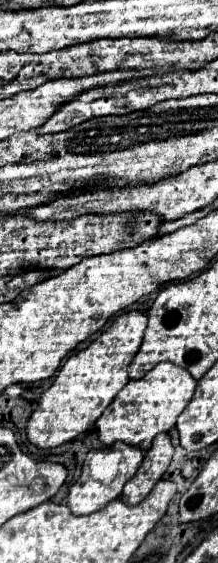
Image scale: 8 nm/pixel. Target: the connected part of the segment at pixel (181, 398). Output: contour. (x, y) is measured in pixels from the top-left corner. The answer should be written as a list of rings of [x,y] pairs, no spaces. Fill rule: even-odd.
[[[158,363],[142,379],[130,379],[124,389],[114,397],[114,401],[106,407],[106,411],[98,417],[96,429],[100,441],[106,447],[110,447],[114,441],[124,441],[138,447],[140,451],[148,451],[152,439],[158,433],[170,431],[176,425],[176,417],[190,403],[194,389],[196,379],[188,371],[174,363]]]

